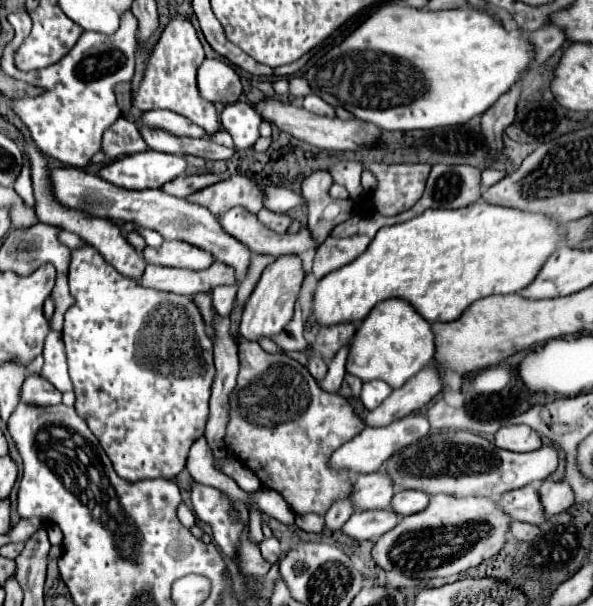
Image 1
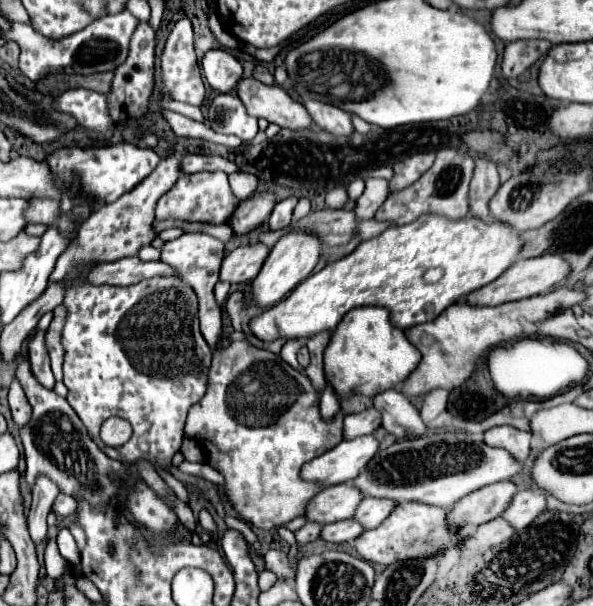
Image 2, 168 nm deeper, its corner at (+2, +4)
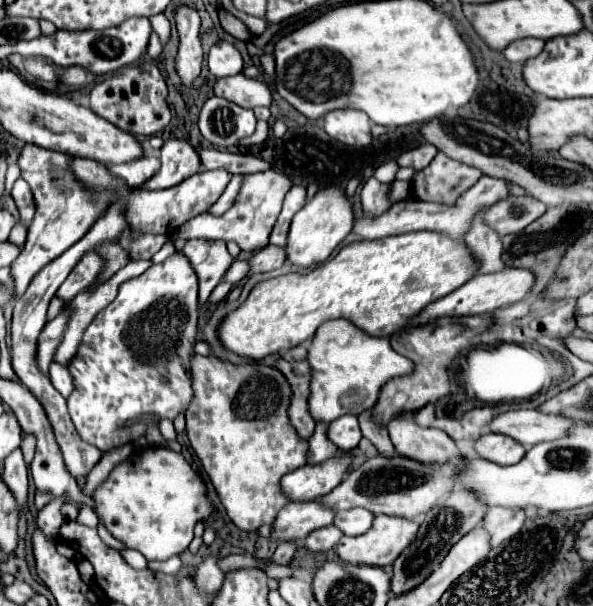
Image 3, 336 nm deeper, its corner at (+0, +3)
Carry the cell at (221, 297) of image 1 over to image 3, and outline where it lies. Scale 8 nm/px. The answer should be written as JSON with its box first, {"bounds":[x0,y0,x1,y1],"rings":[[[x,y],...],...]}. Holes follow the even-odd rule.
{"bounds":[209,281,231,303],"rings":[[[221,281],[215,289],[213,289],[213,293],[211,293],[211,297],[209,297],[209,301],[211,303],[221,303],[225,297],[227,297],[227,293],[231,291],[231,283],[227,283],[227,281]]]}

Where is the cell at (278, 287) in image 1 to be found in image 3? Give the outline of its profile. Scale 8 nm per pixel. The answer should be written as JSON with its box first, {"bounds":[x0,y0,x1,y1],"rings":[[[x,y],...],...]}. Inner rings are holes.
{"bounds":[285,187,353,269],"rings":[[[335,187],[319,191],[293,217],[289,239],[285,245],[285,255],[287,255],[285,263],[293,267],[303,267],[303,269],[323,263],[335,251],[335,247],[351,233],[351,229],[353,229],[353,207],[351,207],[351,201],[345,199],[343,191]]]}

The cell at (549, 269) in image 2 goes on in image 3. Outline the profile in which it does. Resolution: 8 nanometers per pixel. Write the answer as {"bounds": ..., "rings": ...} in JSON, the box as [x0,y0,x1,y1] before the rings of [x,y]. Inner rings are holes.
{"bounds":[413,267,533,325],"rings":[[[505,267],[497,273],[487,273],[487,275],[477,275],[469,279],[465,285],[455,289],[451,295],[445,295],[443,299],[437,299],[433,305],[425,307],[421,315],[413,321],[413,325],[425,325],[431,323],[439,317],[459,317],[459,315],[487,315],[493,313],[499,307],[507,307],[511,303],[521,301],[533,287],[533,271],[529,269],[515,269],[515,267]]]}

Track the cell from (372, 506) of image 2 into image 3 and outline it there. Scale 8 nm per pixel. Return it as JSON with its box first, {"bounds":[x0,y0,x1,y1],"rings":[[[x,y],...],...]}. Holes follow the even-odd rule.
{"bounds":[333,507,375,535],"rings":[[[353,507],[353,509],[345,509],[345,511],[337,511],[333,525],[339,527],[345,535],[361,535],[361,533],[369,531],[369,527],[373,525],[373,519],[375,519],[375,515],[371,511]]]}

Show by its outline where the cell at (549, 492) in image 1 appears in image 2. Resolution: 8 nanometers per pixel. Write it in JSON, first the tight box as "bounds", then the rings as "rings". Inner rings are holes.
{"bounds":[501,490,545,530],"rings":[[[519,490],[509,502],[507,510],[501,514],[509,522],[511,528],[523,530],[527,528],[541,512],[545,510],[545,494],[533,490]]]}

